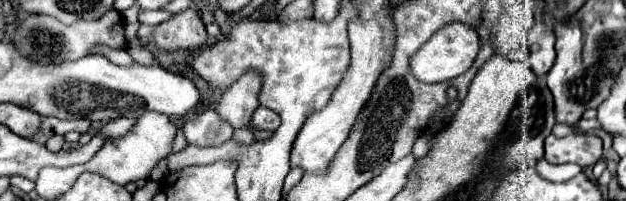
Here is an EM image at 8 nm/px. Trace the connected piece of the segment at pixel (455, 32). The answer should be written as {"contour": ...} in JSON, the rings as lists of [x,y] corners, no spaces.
{"contour":[[[459,21],[447,23],[427,43],[423,43],[423,47],[411,57],[409,67],[411,67],[411,73],[417,81],[443,83],[443,81],[455,79],[461,73],[465,73],[473,65],[479,49],[481,49],[481,37],[477,35],[475,29],[471,29],[471,27],[467,27],[465,23],[459,23]]]}

